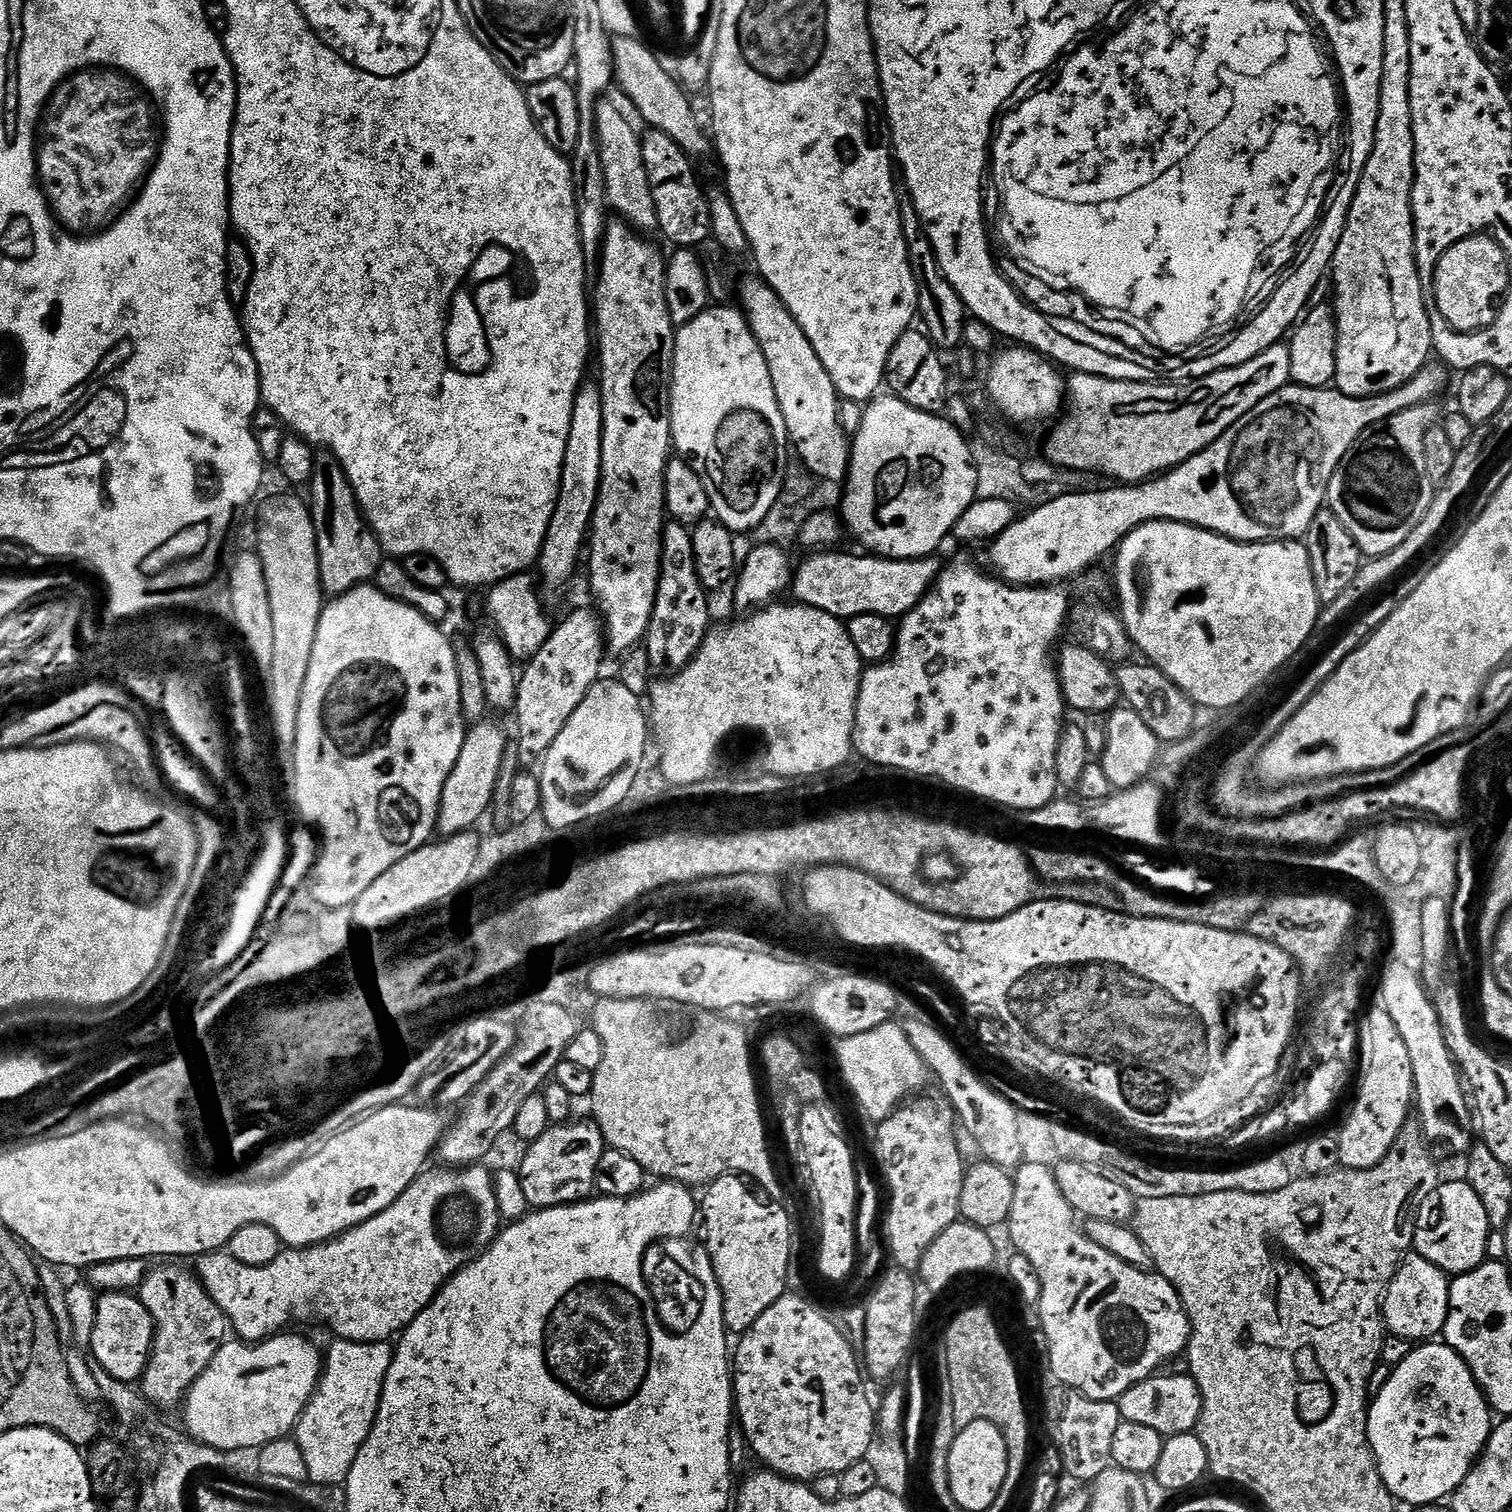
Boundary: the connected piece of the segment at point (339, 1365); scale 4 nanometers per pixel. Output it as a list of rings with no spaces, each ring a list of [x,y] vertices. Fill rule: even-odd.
[[[333,1339],[322,1360],[320,1382],[304,1407],[294,1429],[294,1439],[306,1458],[308,1480],[313,1484],[347,1485],[348,1475],[376,1421],[386,1374],[390,1370],[391,1343],[371,1344]]]

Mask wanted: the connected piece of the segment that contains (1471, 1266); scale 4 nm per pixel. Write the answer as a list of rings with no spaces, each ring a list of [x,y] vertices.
[[[1464,1178],[1447,1180],[1438,1188],[1440,1221],[1433,1228],[1424,1228],[1421,1232],[1419,1229],[1415,1233],[1414,1252],[1446,1273],[1473,1272],[1479,1264],[1485,1263],[1488,1254],[1490,1227],[1485,1207]]]

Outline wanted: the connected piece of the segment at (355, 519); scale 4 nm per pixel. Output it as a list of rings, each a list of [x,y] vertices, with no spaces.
[[[320,454],[312,471],[312,521],[318,542],[320,585],[329,597],[335,598],[351,588],[367,584],[375,577],[382,559],[380,543],[368,527],[360,503],[346,478],[344,468],[331,454]]]

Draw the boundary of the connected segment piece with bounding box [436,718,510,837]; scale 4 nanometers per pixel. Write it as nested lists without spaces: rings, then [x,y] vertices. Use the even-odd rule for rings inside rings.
[[[485,718],[465,731],[462,754],[458,754],[458,762],[454,762],[454,770],[450,770],[450,778],[446,778],[446,786],[442,790],[440,817],[436,820],[436,832],[441,837],[457,836],[460,832],[475,829],[475,824],[483,816],[485,819],[492,806],[503,751],[509,744],[509,737],[504,737],[503,730],[492,718]]]

